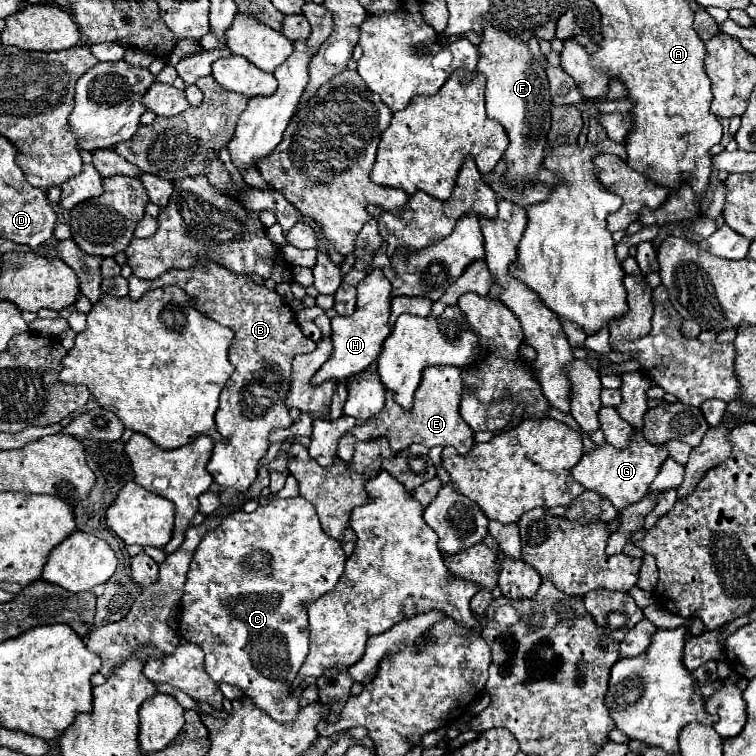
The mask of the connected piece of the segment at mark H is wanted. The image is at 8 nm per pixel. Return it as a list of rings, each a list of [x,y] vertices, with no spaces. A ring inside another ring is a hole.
[[[380,269],[368,273],[358,285],[358,301],[356,311],[350,317],[336,315],[332,319],[332,355],[312,377],[312,385],[322,385],[324,381],[344,381],[358,373],[362,373],[380,353],[384,339],[390,333],[388,317],[390,317],[390,281],[382,275]]]

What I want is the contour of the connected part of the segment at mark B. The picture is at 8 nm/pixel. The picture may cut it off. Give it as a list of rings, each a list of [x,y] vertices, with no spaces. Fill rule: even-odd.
[[[206,263],[184,271],[168,271],[152,281],[130,275],[128,295],[138,300],[146,291],[168,285],[178,285],[184,289],[202,313],[234,331],[230,345],[230,363],[234,365],[234,373],[220,393],[220,407],[216,411],[216,429],[228,444],[215,443],[208,463],[210,475],[222,487],[220,509],[216,515],[228,515],[248,501],[244,499],[244,493],[248,493],[258,479],[258,463],[268,453],[270,431],[288,429],[292,425],[284,405],[292,359],[298,353],[312,353],[316,343],[300,331],[292,309],[282,303],[276,291],[268,291],[264,285],[256,285],[250,277],[238,277],[216,263]],[[246,393],[254,397],[268,397],[272,401],[246,401]]]

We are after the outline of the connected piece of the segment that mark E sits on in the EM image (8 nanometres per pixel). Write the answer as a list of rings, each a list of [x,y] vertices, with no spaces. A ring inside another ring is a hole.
[[[436,365],[432,369],[424,369],[420,389],[414,395],[414,409],[404,411],[392,399],[392,391],[386,391],[386,407],[372,421],[366,421],[364,425],[350,429],[340,439],[338,457],[348,463],[352,459],[356,443],[372,441],[372,439],[378,439],[378,437],[388,437],[390,447],[394,451],[402,451],[402,449],[410,447],[412,443],[420,443],[428,449],[452,445],[460,455],[466,455],[468,449],[472,449],[472,445],[474,445],[474,433],[470,431],[470,427],[464,423],[464,419],[460,415],[462,389],[464,389],[464,385],[462,385],[462,379],[460,379],[460,369],[442,367],[442,365]]]

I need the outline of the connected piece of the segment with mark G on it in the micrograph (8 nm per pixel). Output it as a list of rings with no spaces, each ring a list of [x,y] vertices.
[[[638,431],[636,439],[632,439],[630,443],[630,449],[614,449],[612,445],[606,443],[590,453],[584,453],[578,465],[572,469],[572,477],[580,485],[584,485],[584,489],[596,491],[600,497],[606,497],[614,505],[614,509],[622,511],[624,507],[646,497],[648,487],[654,481],[666,457],[668,453],[664,453],[662,445],[650,445],[648,441],[644,441],[642,433]]]

